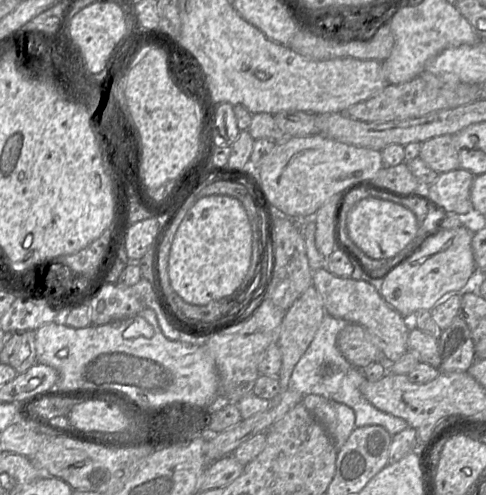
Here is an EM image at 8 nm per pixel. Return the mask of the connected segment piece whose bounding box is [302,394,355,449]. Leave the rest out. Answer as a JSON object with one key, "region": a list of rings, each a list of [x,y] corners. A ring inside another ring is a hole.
{"region":[[[315,394],[304,396],[302,403],[323,425],[336,448],[341,448],[355,428],[354,411],[344,404]]]}

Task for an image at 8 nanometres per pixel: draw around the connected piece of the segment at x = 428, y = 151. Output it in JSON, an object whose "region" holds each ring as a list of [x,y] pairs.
{"region":[[[452,134],[436,136],[421,143],[419,157],[439,174],[460,168]]]}

